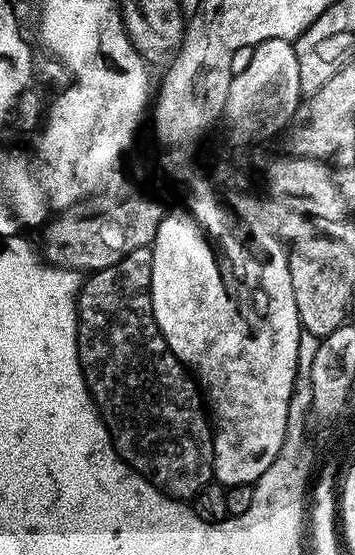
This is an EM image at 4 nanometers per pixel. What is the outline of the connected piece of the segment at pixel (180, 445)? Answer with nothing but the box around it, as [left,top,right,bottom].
[75,248,213,498]

